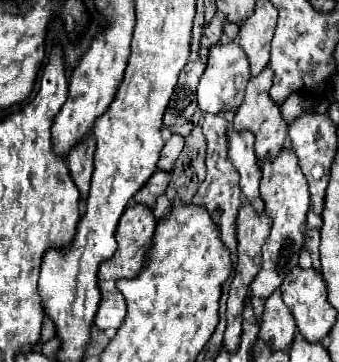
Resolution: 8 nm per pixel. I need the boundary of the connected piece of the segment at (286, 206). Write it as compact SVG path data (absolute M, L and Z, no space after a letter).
M284 147L276 159L264 161L260 193L272 217L272 231L262 247L262 269L256 275L256 279L250 283L252 305L258 319L264 311L264 301L280 287L280 283L284 281L284 275L296 269L298 255L304 247L304 225L306 225L306 213L310 211L310 191L308 191L304 173L298 167L296 153L290 147Z

